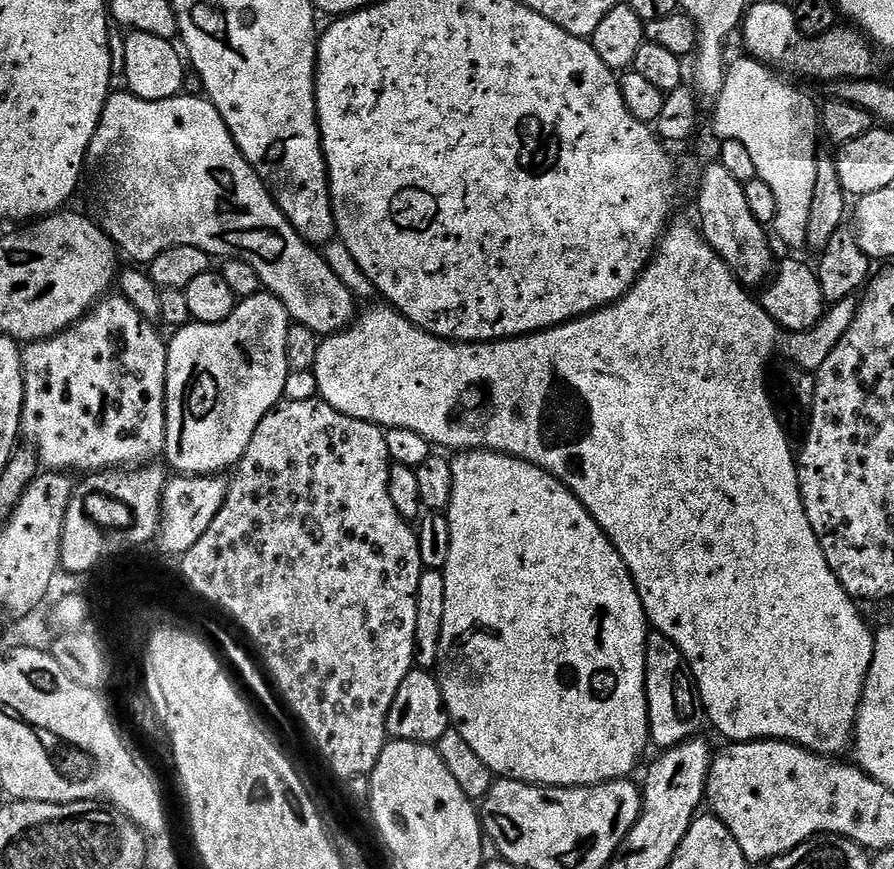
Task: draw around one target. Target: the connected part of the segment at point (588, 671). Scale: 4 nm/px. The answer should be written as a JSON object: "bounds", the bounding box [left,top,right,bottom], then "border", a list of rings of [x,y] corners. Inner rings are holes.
{"bounds":[436,450,651,784],"border":[[[472,450],[465,456],[468,457],[460,465],[455,465],[452,500],[446,509],[450,530],[450,550],[442,569],[446,582],[446,606],[442,610],[442,630],[436,647],[438,673],[440,672],[438,689],[453,727],[473,752],[484,756],[489,773],[498,778],[510,778],[512,782],[527,780],[531,784],[545,783],[549,779],[549,766],[558,766],[569,759],[588,760],[592,758],[590,756],[600,754],[604,750],[614,752],[613,769],[620,779],[631,777],[633,771],[639,767],[640,756],[647,746],[649,748],[651,741],[647,704],[650,625],[644,613],[644,603],[639,597],[626,562],[598,522],[588,513],[582,501],[563,481],[546,469],[502,452]],[[468,712],[489,716],[494,723],[501,724],[504,728],[488,728],[486,721],[472,720]]]}

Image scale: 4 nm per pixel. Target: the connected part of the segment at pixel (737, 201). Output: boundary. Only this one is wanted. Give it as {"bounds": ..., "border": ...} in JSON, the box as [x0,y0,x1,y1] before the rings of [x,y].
{"bounds":[699,164,772,272],"border":[[[716,164],[703,173],[699,182],[700,220],[699,227],[709,246],[717,252],[733,270],[745,268],[748,272],[760,272],[772,260],[772,248],[762,225],[756,221],[744,188],[723,168]]]}

